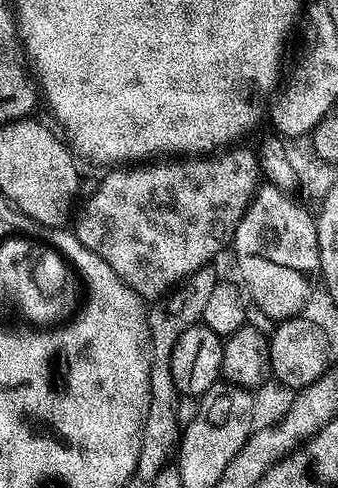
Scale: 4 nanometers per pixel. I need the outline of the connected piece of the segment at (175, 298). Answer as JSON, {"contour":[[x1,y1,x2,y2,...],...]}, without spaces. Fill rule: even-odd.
{"contour":[[205,265,200,270,193,272,183,285,160,298,148,311,148,340,152,359,150,392,156,390,156,402,150,400,149,410,172,410,172,389,176,387,172,375,174,344,178,344,178,336,182,336,186,328,200,322,202,308,206,308,214,284,218,281,218,274,215,274,212,269,211,265]]}

